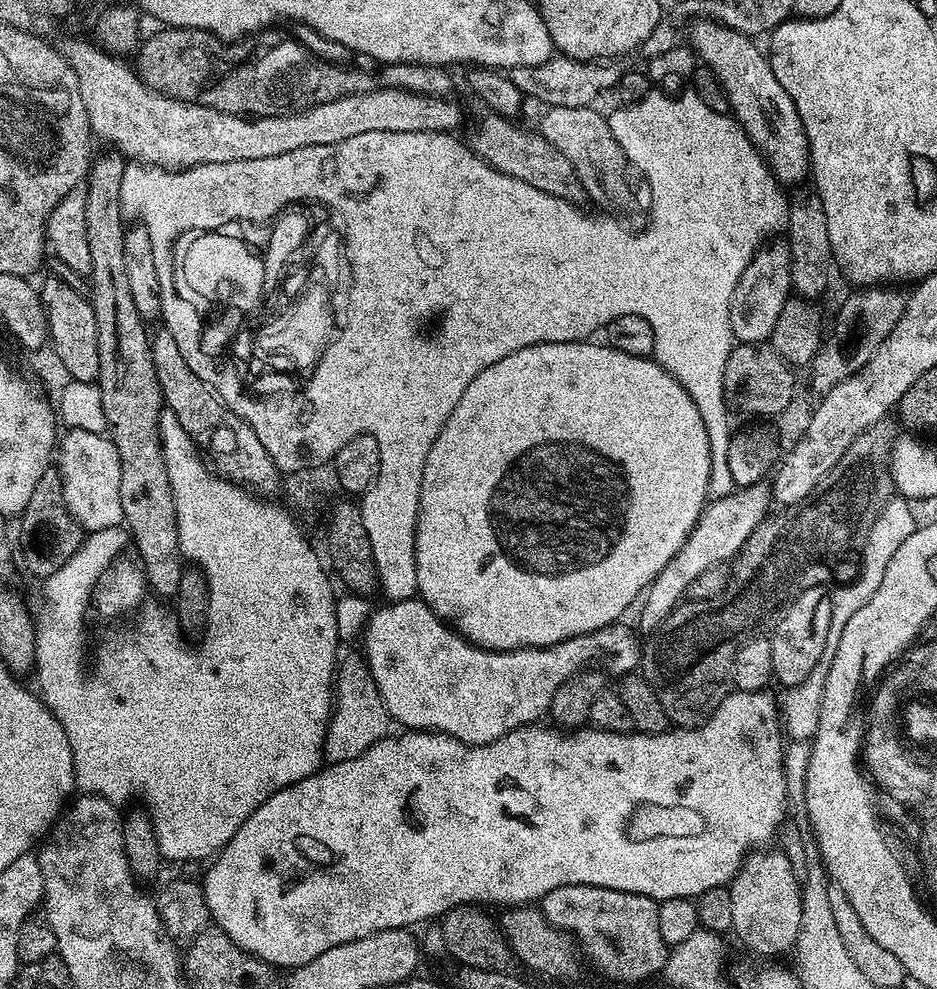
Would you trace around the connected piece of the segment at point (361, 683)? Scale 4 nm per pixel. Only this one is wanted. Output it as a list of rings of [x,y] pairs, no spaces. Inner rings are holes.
[[[363,655],[348,656],[339,661],[334,681],[334,711],[330,721],[330,742],[324,745],[325,761],[337,764],[350,758],[358,758],[370,746],[389,735],[390,717],[368,669]]]

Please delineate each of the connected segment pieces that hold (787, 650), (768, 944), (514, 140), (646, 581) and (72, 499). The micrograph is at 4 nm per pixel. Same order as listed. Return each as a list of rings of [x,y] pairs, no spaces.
[[[819,587],[807,589],[799,597],[787,605],[784,617],[776,628],[776,633],[770,636],[772,641],[772,674],[778,681],[784,683],[785,689],[800,684],[818,666],[822,654],[829,651],[830,640],[828,636],[833,635],[831,628],[832,597],[825,594]]]
[[[759,852],[749,853],[747,858],[743,861],[741,869],[733,877],[731,881],[729,892],[732,898],[732,916],[733,916],[733,935],[737,935],[739,940],[750,950],[756,954],[762,956],[776,956],[778,954],[784,953],[787,949],[788,951],[795,945],[797,934],[800,933],[801,928],[801,898],[804,895],[802,891],[802,886],[796,871],[792,866],[791,860],[784,854],[758,854]]]
[[[485,115],[476,137],[470,140],[470,147],[481,160],[485,160],[491,168],[507,176],[518,178],[534,190],[542,190],[546,194],[554,194],[554,198],[565,200],[567,204],[584,206],[589,203],[586,186],[582,186],[582,178],[578,178],[578,170],[570,166],[566,154],[558,150],[539,131],[527,132],[524,128],[515,128],[513,121],[506,116]]]
[[[558,342],[557,344],[535,344],[526,346],[482,370],[474,378],[470,386],[458,398],[458,406],[446,418],[438,438],[434,438],[434,446],[430,446],[430,454],[426,454],[426,466],[422,470],[422,490],[420,491],[420,509],[416,519],[416,590],[419,599],[430,606],[435,616],[447,622],[455,631],[459,632],[469,644],[478,648],[485,648],[489,652],[515,652],[520,648],[549,648],[563,640],[570,640],[575,636],[590,634],[608,624],[615,624],[620,616],[636,599],[641,599],[642,593],[649,587],[660,571],[674,558],[679,548],[687,542],[688,535],[698,522],[701,512],[706,507],[708,500],[708,483],[710,482],[710,438],[706,434],[706,426],[702,426],[702,414],[698,414],[698,406],[682,390],[680,383],[669,372],[664,371],[655,359],[643,356],[622,354],[618,350],[608,347],[607,343],[592,344],[596,342]]]
[[[69,428],[58,440],[58,464],[59,460],[58,471],[65,494],[65,506],[84,532],[121,527],[124,518],[120,497],[122,470],[118,450],[111,439],[104,434]]]

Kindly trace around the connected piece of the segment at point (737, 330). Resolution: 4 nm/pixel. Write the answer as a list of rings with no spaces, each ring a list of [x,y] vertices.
[[[776,242],[773,248],[761,247],[756,257],[742,270],[738,286],[730,302],[730,330],[733,341],[742,344],[763,345],[771,337],[774,326],[778,326],[778,314],[782,306],[793,295],[792,287],[792,254],[784,242]]]

